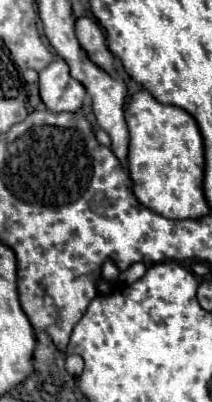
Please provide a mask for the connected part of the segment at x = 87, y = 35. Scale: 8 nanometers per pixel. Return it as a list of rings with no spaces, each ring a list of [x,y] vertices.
[[[89,17],[77,19],[77,39],[79,39],[81,47],[87,51],[89,59],[93,63],[97,63],[97,67],[107,71],[109,75],[115,73],[115,69],[113,69],[113,59],[115,57],[107,49],[105,35],[103,35],[101,27],[93,19],[89,19]]]

